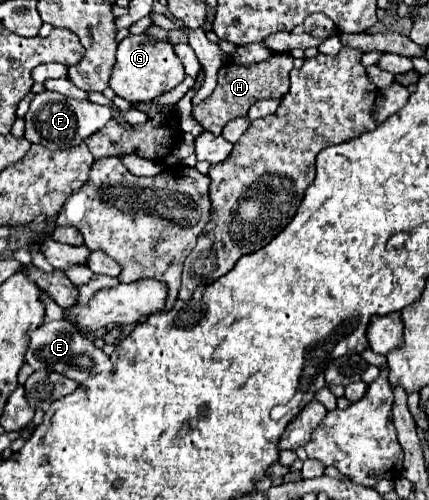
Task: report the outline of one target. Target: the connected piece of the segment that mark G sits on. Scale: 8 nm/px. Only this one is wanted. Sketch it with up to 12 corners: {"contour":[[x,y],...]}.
{"contour":[[145,34],[117,46],[109,86],[129,104],[185,80],[169,42]]}

